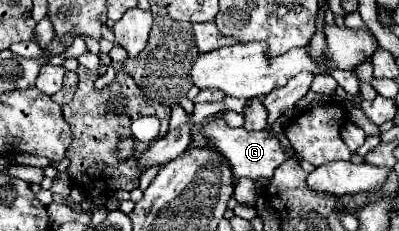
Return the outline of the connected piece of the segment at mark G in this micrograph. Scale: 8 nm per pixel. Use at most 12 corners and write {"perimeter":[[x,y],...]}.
{"perimeter":[[194,124],[192,140],[212,144],[236,178],[272,178],[298,158],[276,134]]}

